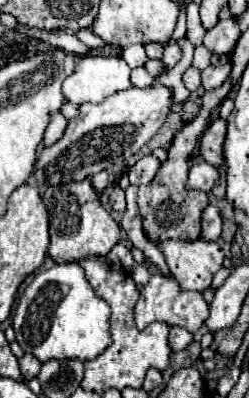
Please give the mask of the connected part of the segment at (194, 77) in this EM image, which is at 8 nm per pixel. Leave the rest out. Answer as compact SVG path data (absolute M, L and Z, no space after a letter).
M189 67L183 75L183 83L189 91L197 91L201 87L201 71L197 67Z

